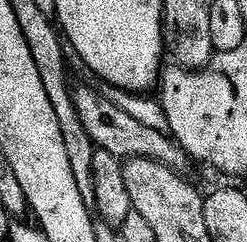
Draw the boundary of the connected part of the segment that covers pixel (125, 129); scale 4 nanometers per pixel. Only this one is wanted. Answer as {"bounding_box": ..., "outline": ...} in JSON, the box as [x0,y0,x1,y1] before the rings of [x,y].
{"bounding_box":[72,85,187,171],"outline":[[[74,85],[72,92],[75,112],[79,112],[79,122],[83,128],[87,128],[87,136],[93,141],[94,147],[106,149],[120,160],[150,158],[172,170],[184,171],[187,155],[166,131],[149,128],[142,121],[135,120],[130,113],[123,112],[122,108],[117,107],[108,96],[100,94],[93,86]]]}

